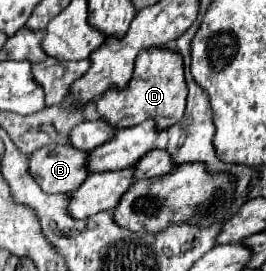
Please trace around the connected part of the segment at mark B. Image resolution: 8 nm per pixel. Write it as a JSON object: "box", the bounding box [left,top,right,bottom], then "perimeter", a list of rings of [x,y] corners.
{"box":[29,145,85,193],"perimeter":[[[47,145],[29,157],[29,173],[45,193],[73,193],[85,179],[85,151],[69,145]]]}

